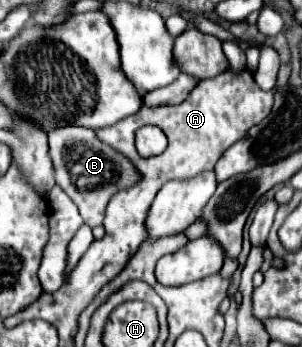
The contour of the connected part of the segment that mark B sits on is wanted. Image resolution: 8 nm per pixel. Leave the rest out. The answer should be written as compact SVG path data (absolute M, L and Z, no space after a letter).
M64 127L64 129L48 133L48 143L50 143L50 157L54 163L56 183L76 203L86 225L90 227L102 225L104 211L112 193L116 193L116 189L122 189L122 187L126 189L126 185L136 181L136 169L132 169L126 157L120 157L120 153L116 153L114 149L108 149L108 145L100 145L92 129Z

